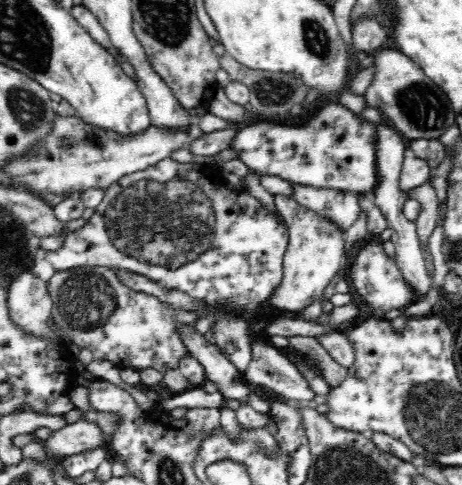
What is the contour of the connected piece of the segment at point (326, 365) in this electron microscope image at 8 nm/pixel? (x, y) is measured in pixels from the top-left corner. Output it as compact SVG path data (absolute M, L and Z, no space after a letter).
M291 336L288 339L292 348L297 350L298 355L314 368L329 387L334 387L346 376L346 367L336 362L316 338Z

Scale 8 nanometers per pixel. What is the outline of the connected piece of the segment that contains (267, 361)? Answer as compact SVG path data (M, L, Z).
M267 340L254 341L252 358L248 366L242 371L241 375L246 383L258 384L265 388L270 388L283 399L307 404L310 400L320 401L317 392L310 386L309 380L303 375L303 372L287 356L283 356L275 346L268 343Z

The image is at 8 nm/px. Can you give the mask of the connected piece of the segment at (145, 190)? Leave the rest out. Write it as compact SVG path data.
M164 156L160 160L156 160L154 164L147 165L146 168L139 169L136 172L131 172L122 176L122 179L113 182L112 186L106 190L101 204L95 210L96 212L90 216L86 224L78 230L64 235L62 246L58 250L40 252L39 256L45 258L55 269L72 268L78 265L102 265L112 267L118 271L134 273L150 280L152 283L158 283L158 286L166 288L166 290L180 291L192 298L210 300L217 308L241 309L252 316L259 315L259 306L266 300L266 296L270 296L270 292L274 290L274 286L282 278L283 257L289 244L289 230L286 226L281 225L279 220L259 203L259 200L254 199L247 192L235 193L224 187L220 170L212 167L212 165L177 162L170 156Z

